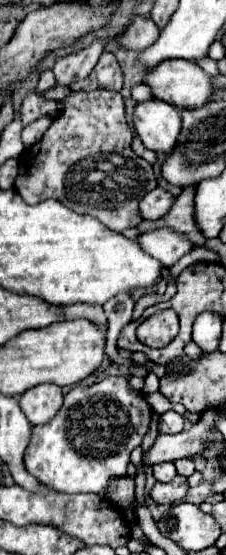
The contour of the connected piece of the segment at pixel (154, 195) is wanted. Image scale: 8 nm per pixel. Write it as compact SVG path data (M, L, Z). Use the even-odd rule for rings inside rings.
M158 186L140 200L140 214L146 220L156 220L162 218L172 208L172 204L174 204L174 196Z

